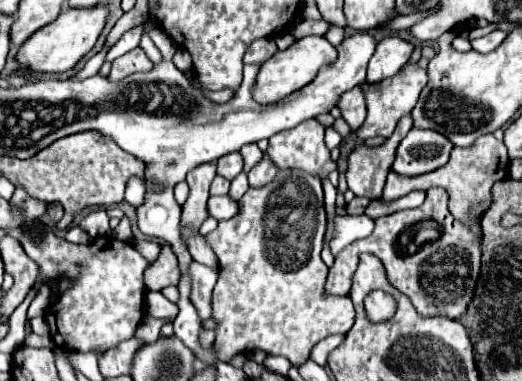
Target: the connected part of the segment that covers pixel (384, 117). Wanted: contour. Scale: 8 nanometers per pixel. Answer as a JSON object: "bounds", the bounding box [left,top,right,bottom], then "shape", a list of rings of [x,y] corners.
{"bounds":[358,64,428,140],"shape":[[[406,64],[396,76],[382,80],[380,84],[366,84],[366,106],[368,106],[368,116],[364,120],[364,124],[358,128],[358,138],[366,140],[372,136],[384,136],[390,138],[398,120],[406,114],[412,112],[414,104],[418,102],[418,96],[422,92],[422,88],[426,86],[428,76],[426,70],[420,70],[418,64]]]}

